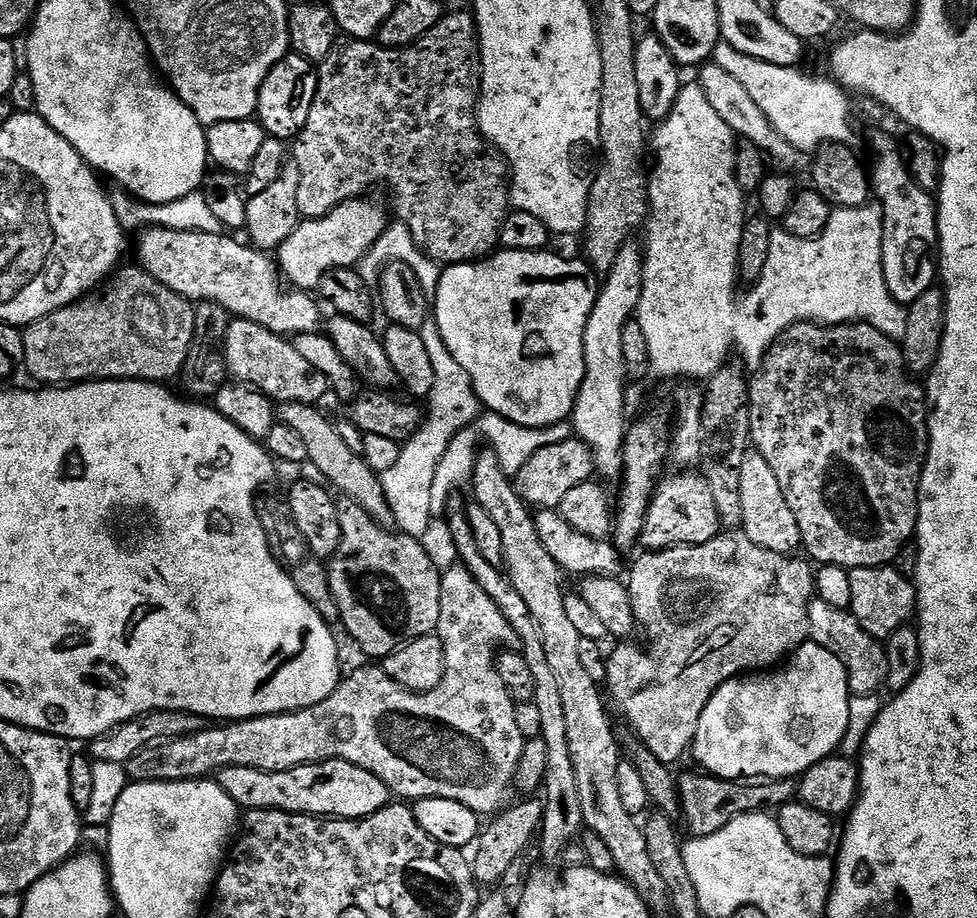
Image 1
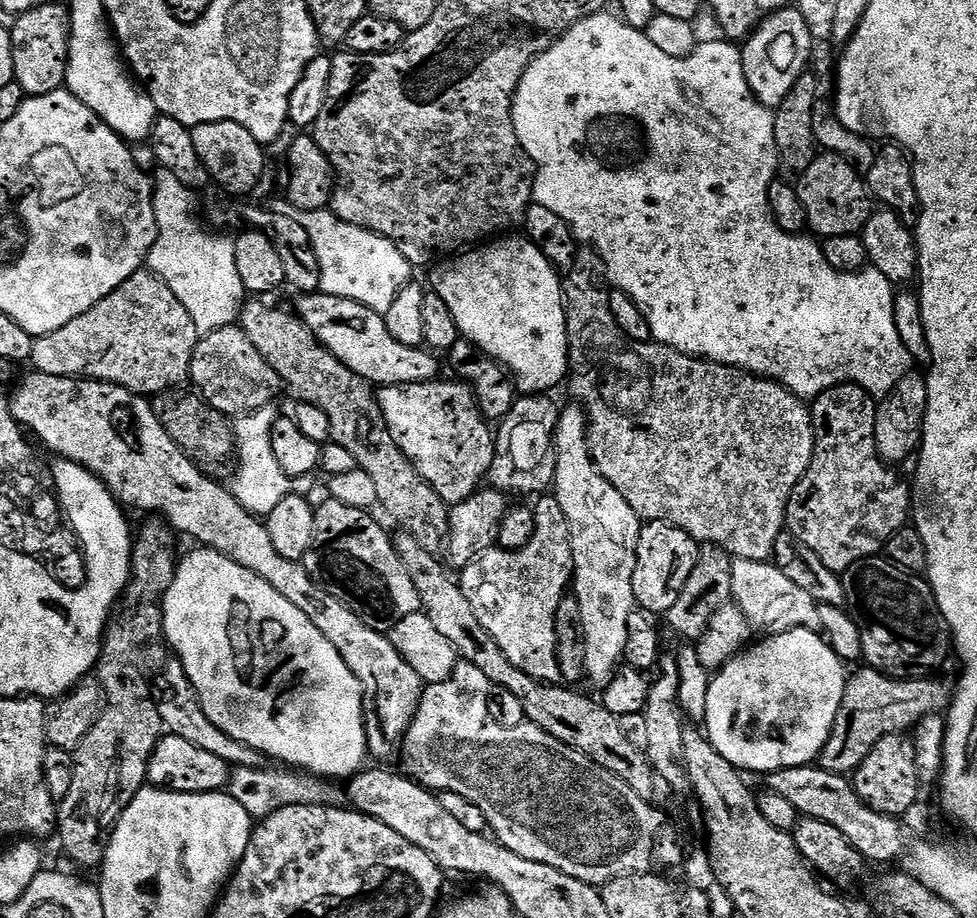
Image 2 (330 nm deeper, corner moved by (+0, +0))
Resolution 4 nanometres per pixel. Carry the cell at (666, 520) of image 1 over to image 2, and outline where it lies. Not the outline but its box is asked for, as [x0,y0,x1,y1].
[632,520,700,614]

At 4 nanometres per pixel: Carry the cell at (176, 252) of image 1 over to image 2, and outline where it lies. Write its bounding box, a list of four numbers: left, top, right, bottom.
[294,291,437,386]

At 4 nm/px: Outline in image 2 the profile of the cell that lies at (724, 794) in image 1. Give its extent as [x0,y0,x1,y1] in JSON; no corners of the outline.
[818,666,954,776]

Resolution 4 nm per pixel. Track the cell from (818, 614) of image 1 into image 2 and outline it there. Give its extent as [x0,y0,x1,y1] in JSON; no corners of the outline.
[732,560,820,634]

